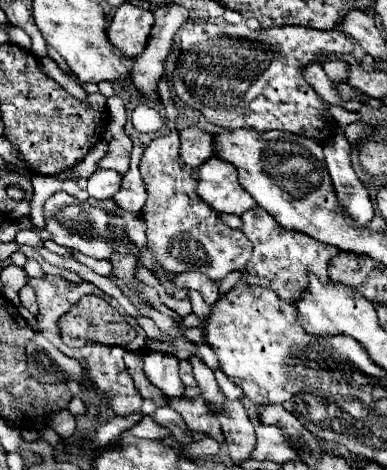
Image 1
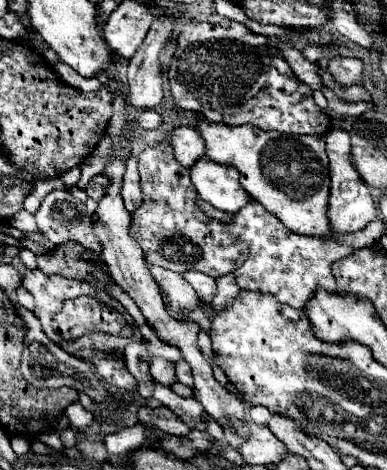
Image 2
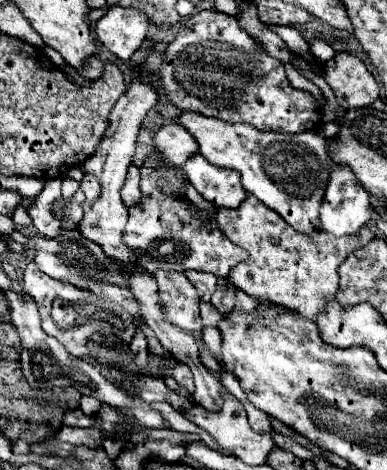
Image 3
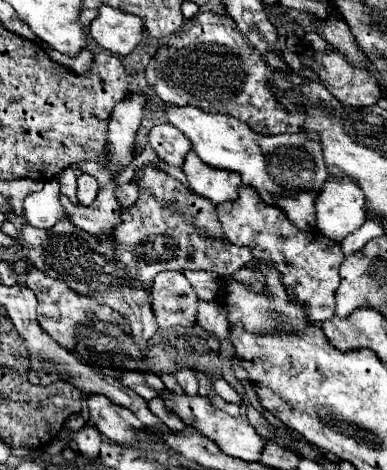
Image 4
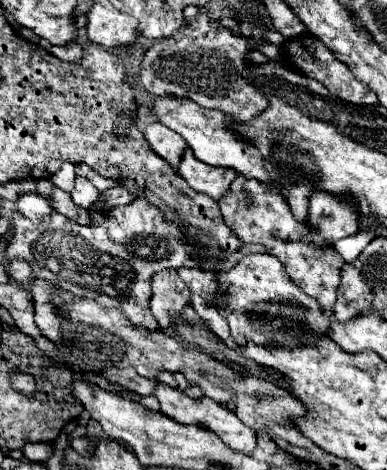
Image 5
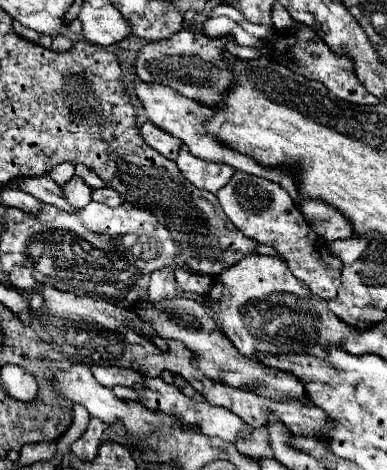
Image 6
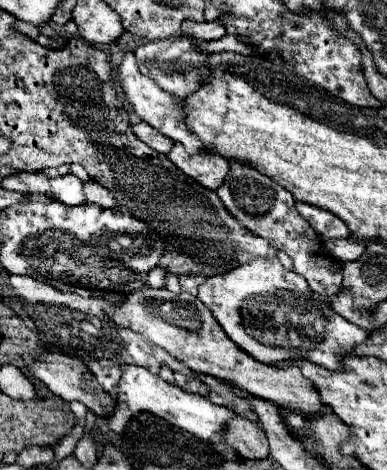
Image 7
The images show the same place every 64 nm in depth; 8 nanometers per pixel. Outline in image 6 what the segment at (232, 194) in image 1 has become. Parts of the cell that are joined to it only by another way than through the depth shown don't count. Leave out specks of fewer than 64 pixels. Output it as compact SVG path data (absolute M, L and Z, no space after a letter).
M184 144L180 146L180 152L174 162L180 168L180 172L186 176L186 180L190 180L196 188L208 190L212 194L216 194L224 184L228 184L228 180L236 172L228 164L210 162L210 160L202 160L202 158L192 156L188 152L188 148L184 148Z

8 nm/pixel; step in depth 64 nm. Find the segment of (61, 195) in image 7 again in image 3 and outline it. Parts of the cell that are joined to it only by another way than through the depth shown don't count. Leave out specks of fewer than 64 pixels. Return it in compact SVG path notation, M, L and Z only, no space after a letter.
M84 174L82 182L80 182L80 190L84 192L86 202L94 202L98 198L98 194L100 194L100 182L96 180L96 176Z

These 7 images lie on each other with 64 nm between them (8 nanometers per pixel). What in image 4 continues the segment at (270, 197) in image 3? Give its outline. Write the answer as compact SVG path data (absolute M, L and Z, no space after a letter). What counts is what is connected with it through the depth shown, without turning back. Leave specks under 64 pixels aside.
M166 106L164 116L168 124L178 128L192 142L192 150L214 168L234 170L242 176L242 182L254 186L264 202L276 202L288 214L288 220L298 228L312 228L316 192L326 182L326 168L320 156L320 144L316 136L304 132L264 136L250 130L244 122L226 114L210 114L194 106Z

